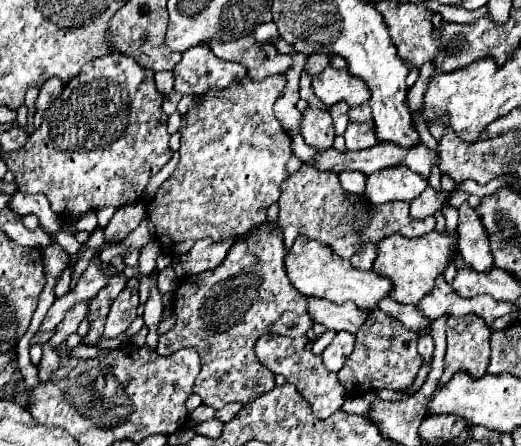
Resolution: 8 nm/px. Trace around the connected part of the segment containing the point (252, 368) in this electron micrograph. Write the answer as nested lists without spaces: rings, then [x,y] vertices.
[[[264,221],[260,225],[254,225],[248,235],[240,237],[234,243],[234,247],[230,249],[222,265],[218,265],[212,271],[204,271],[200,275],[192,275],[184,279],[176,289],[174,295],[176,323],[170,331],[160,335],[156,351],[158,355],[172,355],[184,347],[194,347],[198,351],[202,359],[202,369],[200,375],[196,377],[194,393],[200,395],[204,405],[212,409],[220,409],[226,403],[234,402],[246,405],[274,389],[275,374],[264,365],[260,365],[254,353],[254,345],[264,333],[304,337],[312,327],[312,317],[306,307],[306,297],[294,291],[294,287],[290,287],[290,281],[286,279],[286,271],[282,267],[282,255],[286,255],[282,229],[278,225],[270,225],[268,221]]]

